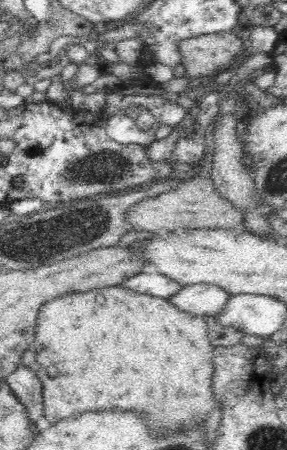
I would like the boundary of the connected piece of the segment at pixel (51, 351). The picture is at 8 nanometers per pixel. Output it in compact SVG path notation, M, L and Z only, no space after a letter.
M110 285L104 288L93 288L84 292L73 292L64 296L53 298L39 308L35 339L31 344L31 349L36 353L35 364L31 368L42 381L44 397L43 416L50 422L56 424L62 418L70 418L82 412L90 410L110 410L110 408L122 408L122 410L136 410L136 412L146 412L150 420L156 424L156 430L168 430L174 432L184 426L174 426L174 424L194 424L202 422L204 414L214 406L215 398L212 390L213 377L213 345L208 339L208 325L202 317L196 317L191 312L183 311L174 307L168 299L152 296L146 293L130 291L120 285Z

